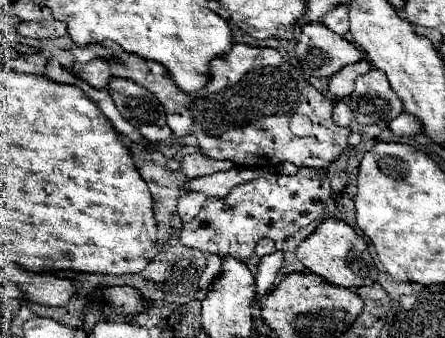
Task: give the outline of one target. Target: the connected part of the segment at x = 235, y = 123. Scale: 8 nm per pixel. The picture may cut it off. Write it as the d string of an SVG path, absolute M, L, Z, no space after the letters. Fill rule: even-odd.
M104 41L104 43L88 45L88 47L84 47L84 49L80 49L80 47L74 45L70 51L72 51L72 55L74 55L80 63L88 63L88 61L92 61L92 59L102 57L102 59L110 61L110 67L112 67L112 75L114 75L114 77L124 77L124 79L136 81L138 85L150 89L150 91L156 95L156 99L164 105L164 111L166 111L166 123L170 125L172 133L178 135L178 137L188 137L188 135L196 137L196 139L198 139L198 147L200 147L208 157L212 157L212 159L230 159L230 161L234 161L238 167L254 167L254 169L260 167L260 163L264 163L264 165L278 165L278 163L284 163L284 161L290 161L290 163L294 163L294 165L298 165L298 167L322 167L322 169L328 169L328 165L330 165L330 163L332 163L332 161L334 161L334 159L336 159L336 157L338 157L338 155L348 147L348 135L350 135L350 129L346 129L346 127L338 127L338 125L332 123L332 101L326 99L320 91L316 91L316 89L314 89L314 87L304 79L304 73L302 73L298 67L290 65L288 61L284 61L282 55L280 55L276 49L262 49L262 47L250 47L250 45L234 43L232 49L230 49L226 55L216 57L214 61L210 61L208 83L206 83L206 87L202 87L202 89L196 91L196 93L182 93L182 89L178 89L178 87L174 85L174 81L172 81L172 77L170 77L170 73L166 71L164 65L158 65L158 61L148 61L148 59L142 59L142 57L138 57L138 55L126 53L126 51L124 51L118 43L114 43L114 41Z

